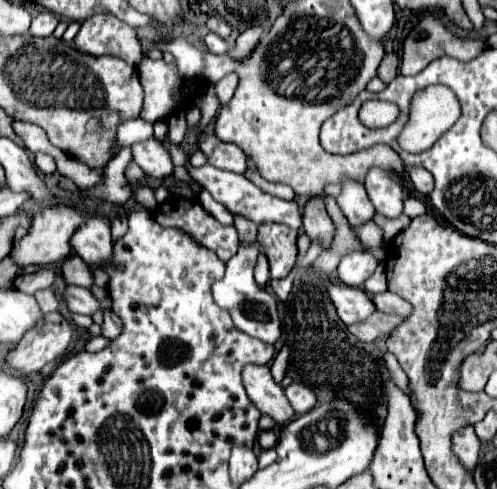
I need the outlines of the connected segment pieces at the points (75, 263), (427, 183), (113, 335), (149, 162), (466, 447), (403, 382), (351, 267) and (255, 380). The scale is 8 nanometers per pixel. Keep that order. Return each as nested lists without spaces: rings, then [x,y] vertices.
[[[71,255],[69,259],[65,259],[61,265],[61,271],[63,271],[65,281],[71,285],[79,285],[79,287],[87,287],[87,289],[95,285],[91,269],[85,267],[85,263],[81,263],[81,257],[77,257],[77,255]]]
[[[409,167],[409,177],[411,177],[411,181],[413,181],[413,185],[415,185],[415,189],[419,193],[427,195],[433,189],[433,177],[431,177],[431,173],[427,169],[423,169],[423,167]]]
[[[105,311],[103,335],[109,339],[117,339],[117,335],[121,335],[121,319],[119,315],[113,315],[113,311]]]
[[[149,137],[145,141],[133,143],[131,145],[133,151],[133,159],[135,163],[149,175],[155,179],[167,179],[173,175],[173,161],[169,151],[165,151],[165,147],[161,147],[161,143],[155,137]]]
[[[461,427],[453,433],[451,437],[451,447],[453,447],[453,453],[459,457],[461,465],[467,469],[467,471],[473,471],[477,461],[479,461],[479,437],[475,435],[473,427]]]
[[[385,353],[385,363],[387,363],[387,367],[389,367],[389,371],[391,371],[391,377],[393,377],[393,383],[409,397],[411,395],[411,391],[409,391],[409,379],[407,379],[407,375],[405,375],[405,371],[401,371],[401,367],[399,367],[399,363],[397,363],[397,359],[393,359],[393,355],[389,355],[389,353]]]
[[[351,251],[341,259],[341,263],[337,267],[337,273],[339,273],[339,279],[345,285],[363,287],[363,281],[369,275],[373,275],[377,263],[379,261],[373,255],[369,255],[367,251]]]
[[[245,365],[243,387],[247,389],[247,395],[253,405],[261,413],[271,415],[277,423],[285,423],[295,415],[285,399],[283,387],[273,381],[267,365]]]

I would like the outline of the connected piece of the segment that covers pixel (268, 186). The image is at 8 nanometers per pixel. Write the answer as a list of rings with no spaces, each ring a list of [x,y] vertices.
[[[245,171],[245,177],[249,177],[253,183],[257,183],[257,187],[261,187],[265,193],[269,193],[269,195],[273,195],[273,197],[279,197],[279,199],[287,199],[287,201],[291,201],[293,197],[295,197],[295,193],[293,193],[293,189],[289,187],[289,185],[283,185],[283,183],[271,183],[271,181],[265,181],[259,173],[255,173],[255,171]]]

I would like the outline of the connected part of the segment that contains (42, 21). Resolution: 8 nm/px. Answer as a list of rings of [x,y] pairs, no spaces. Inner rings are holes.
[[[49,11],[39,13],[39,15],[31,21],[29,35],[31,35],[31,37],[49,37],[49,35],[55,31],[57,23],[59,23],[59,21],[57,21],[57,17],[55,17],[53,13],[49,13]]]

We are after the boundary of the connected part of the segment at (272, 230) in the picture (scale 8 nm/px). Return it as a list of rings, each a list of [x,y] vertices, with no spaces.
[[[261,223],[257,241],[269,259],[271,279],[283,279],[295,265],[297,231],[281,223]]]

